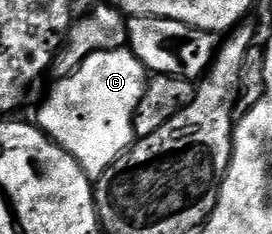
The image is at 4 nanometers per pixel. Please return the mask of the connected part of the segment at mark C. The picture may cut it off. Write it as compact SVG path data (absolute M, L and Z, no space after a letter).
M128 50L92 54L84 58L82 65L72 74L61 77L58 85L47 94L46 101L38 108L37 127L77 162L91 182L97 182L104 170L120 159L136 139L134 111L144 94L147 79L146 67Z

